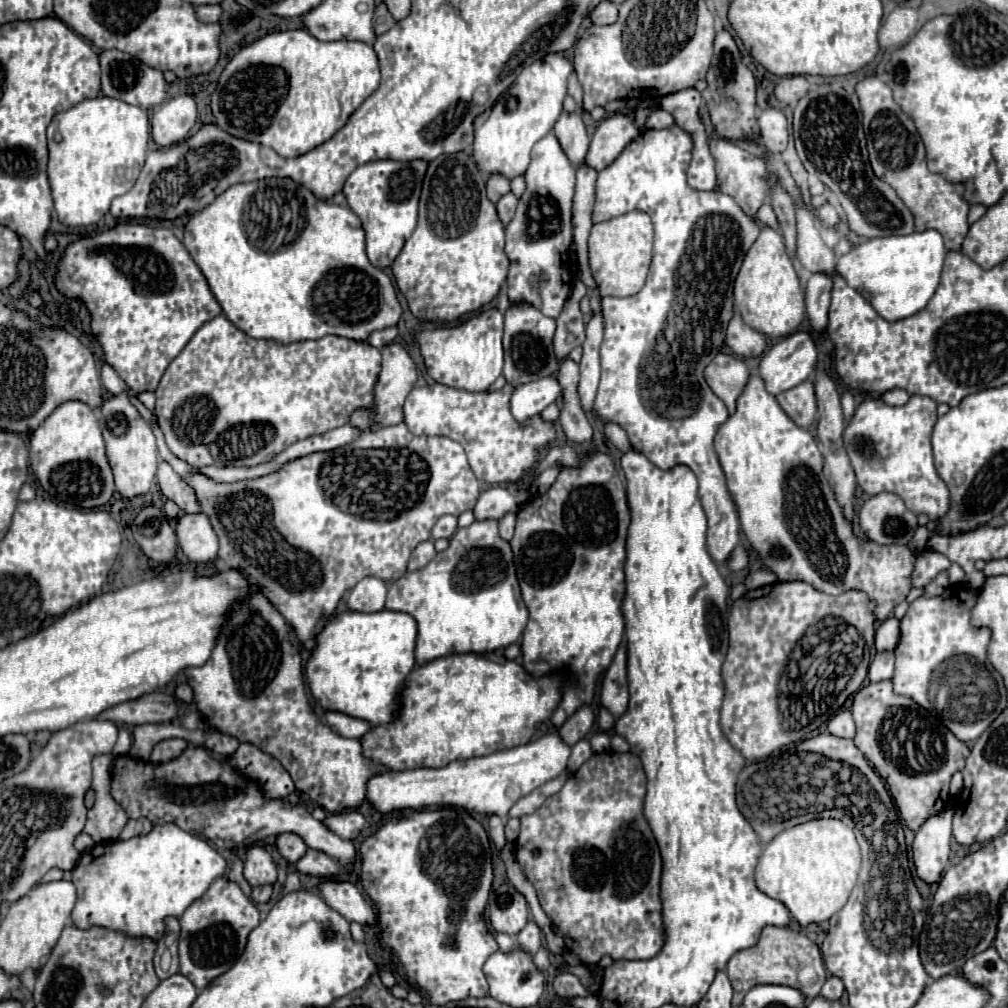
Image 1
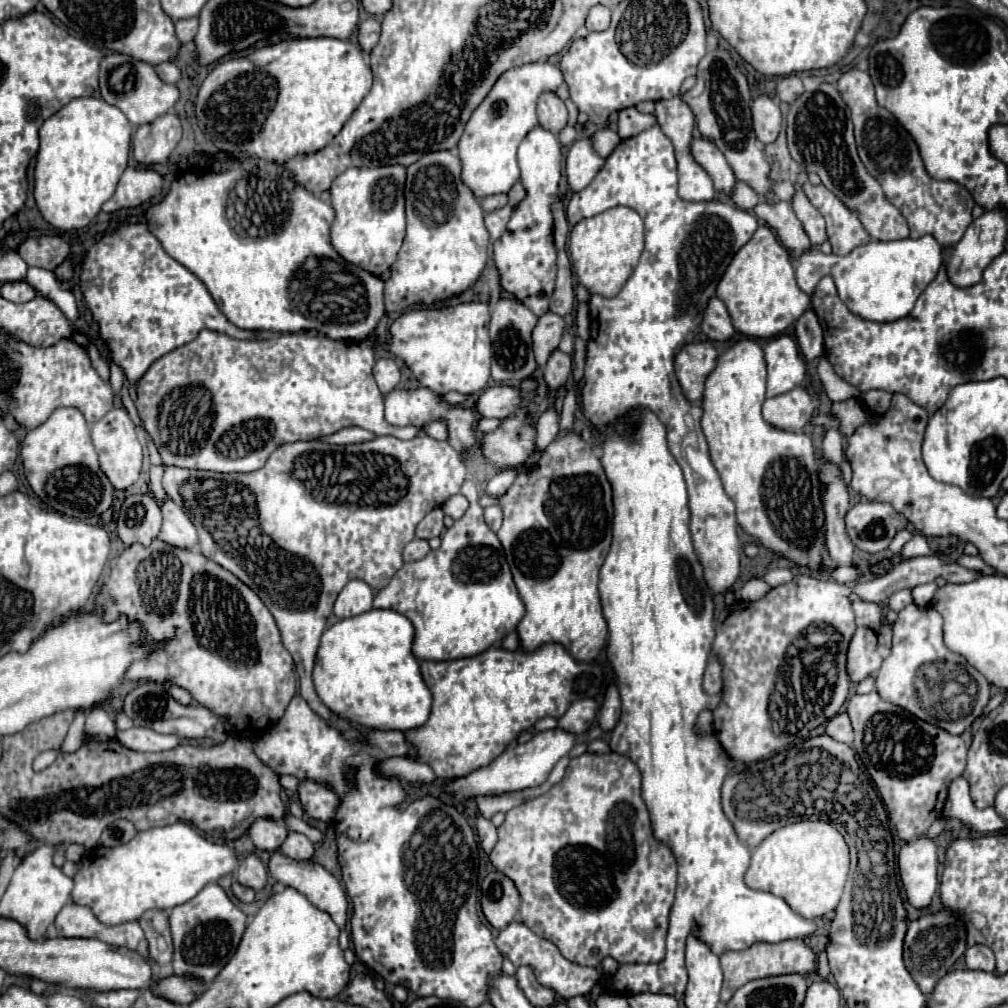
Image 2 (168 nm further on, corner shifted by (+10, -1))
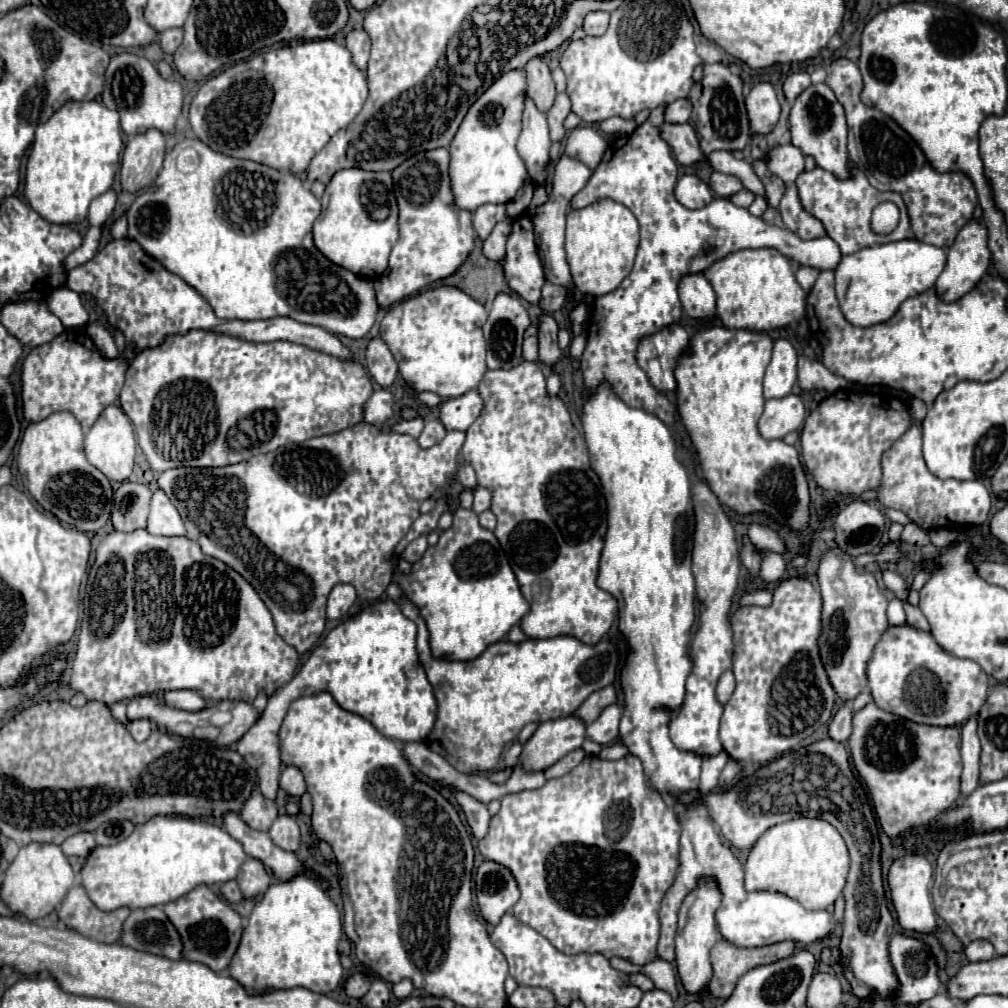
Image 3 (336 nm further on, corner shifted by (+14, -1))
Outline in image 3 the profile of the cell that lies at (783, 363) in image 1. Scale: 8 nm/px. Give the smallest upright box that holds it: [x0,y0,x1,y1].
[764,340,796,398]

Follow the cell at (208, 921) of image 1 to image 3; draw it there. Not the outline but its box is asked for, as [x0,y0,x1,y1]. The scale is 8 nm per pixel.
[162,886,242,972]

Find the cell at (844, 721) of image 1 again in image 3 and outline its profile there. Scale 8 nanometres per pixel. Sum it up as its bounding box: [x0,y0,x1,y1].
[830,706,854,742]

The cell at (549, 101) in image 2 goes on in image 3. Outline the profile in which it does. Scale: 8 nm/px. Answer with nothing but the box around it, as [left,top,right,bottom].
[524,56,556,112]

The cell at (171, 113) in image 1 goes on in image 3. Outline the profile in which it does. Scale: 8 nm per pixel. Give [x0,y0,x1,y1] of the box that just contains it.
[120,130,166,192]

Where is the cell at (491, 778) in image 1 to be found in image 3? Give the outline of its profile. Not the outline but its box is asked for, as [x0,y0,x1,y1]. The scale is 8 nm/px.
[522,714,586,770]

